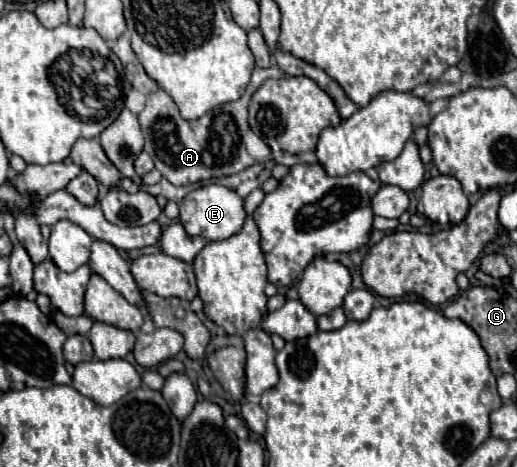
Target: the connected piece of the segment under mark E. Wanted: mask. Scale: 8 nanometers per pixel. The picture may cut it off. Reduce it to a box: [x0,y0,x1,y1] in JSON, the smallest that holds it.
[179,185,247,241]

